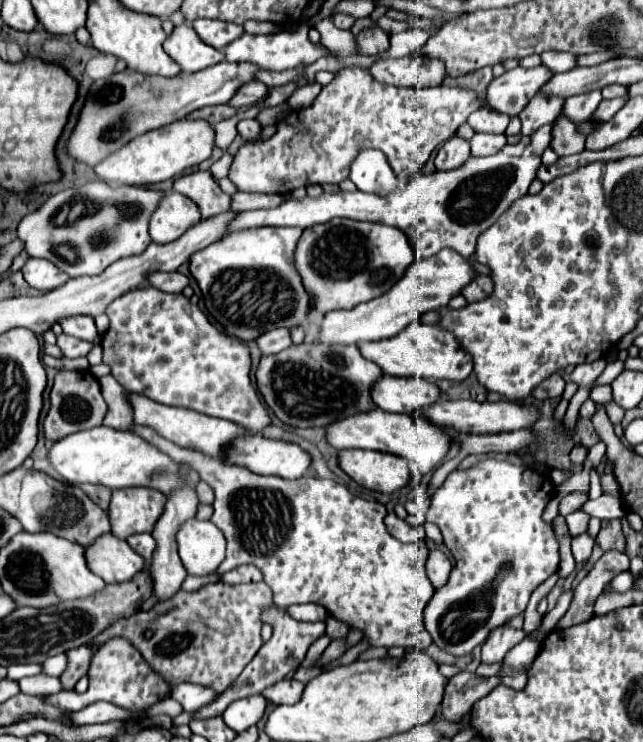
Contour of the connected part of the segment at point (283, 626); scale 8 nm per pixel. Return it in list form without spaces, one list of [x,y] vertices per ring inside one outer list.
[[[269,606],[263,614],[261,614],[261,620],[265,624],[271,624],[273,626],[273,636],[267,644],[261,646],[261,650],[257,652],[257,656],[249,662],[249,666],[241,672],[241,676],[223,692],[219,694],[219,698],[211,704],[211,706],[203,706],[195,718],[213,718],[213,716],[219,716],[223,714],[223,710],[227,708],[227,704],[231,704],[233,700],[239,700],[239,698],[247,698],[247,696],[253,696],[253,694],[261,694],[267,686],[279,682],[285,678],[287,672],[299,668],[299,664],[305,660],[305,654],[309,650],[309,646],[321,638],[325,634],[325,622],[313,622],[313,624],[307,624],[307,622],[299,622],[299,620],[293,620],[287,610],[279,608],[279,606]]]

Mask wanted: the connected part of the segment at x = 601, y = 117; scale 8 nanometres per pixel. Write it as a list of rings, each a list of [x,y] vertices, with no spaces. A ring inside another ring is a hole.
[[[615,98],[611,100],[602,100],[591,116],[591,120],[597,123],[605,123],[626,104],[625,98]]]

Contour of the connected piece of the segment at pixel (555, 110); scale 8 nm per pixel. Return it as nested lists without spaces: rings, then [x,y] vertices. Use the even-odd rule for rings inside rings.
[[[537,94],[519,114],[521,124],[523,124],[521,134],[527,136],[545,124],[553,124],[557,120],[557,116],[563,112],[563,102],[565,102],[565,98],[559,98],[559,96]]]

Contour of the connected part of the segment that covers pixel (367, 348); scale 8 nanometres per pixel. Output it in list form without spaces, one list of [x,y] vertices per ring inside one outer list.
[[[411,322],[405,330],[401,330],[395,338],[385,338],[377,342],[359,342],[359,352],[363,358],[375,362],[383,374],[391,376],[421,376],[421,378],[445,378],[445,380],[465,380],[473,370],[473,360],[465,352],[465,348],[455,342],[457,338],[443,330],[441,326]]]

